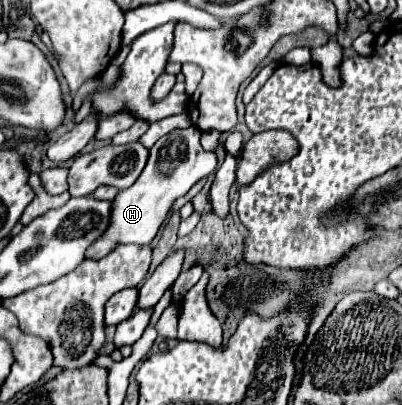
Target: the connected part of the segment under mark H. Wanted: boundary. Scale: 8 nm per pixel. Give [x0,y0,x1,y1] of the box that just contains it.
[86,128,216,260]

